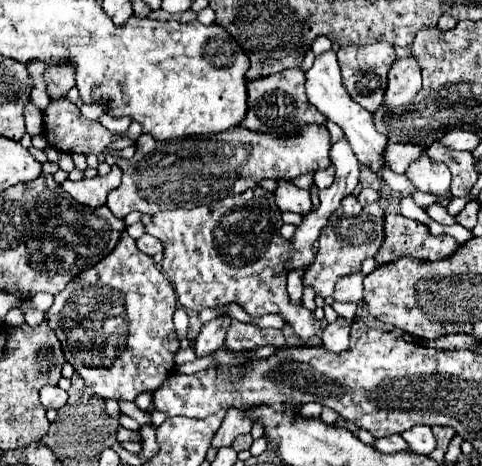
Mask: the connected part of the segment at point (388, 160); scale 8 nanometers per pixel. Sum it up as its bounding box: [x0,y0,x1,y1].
[383,144,421,174]

